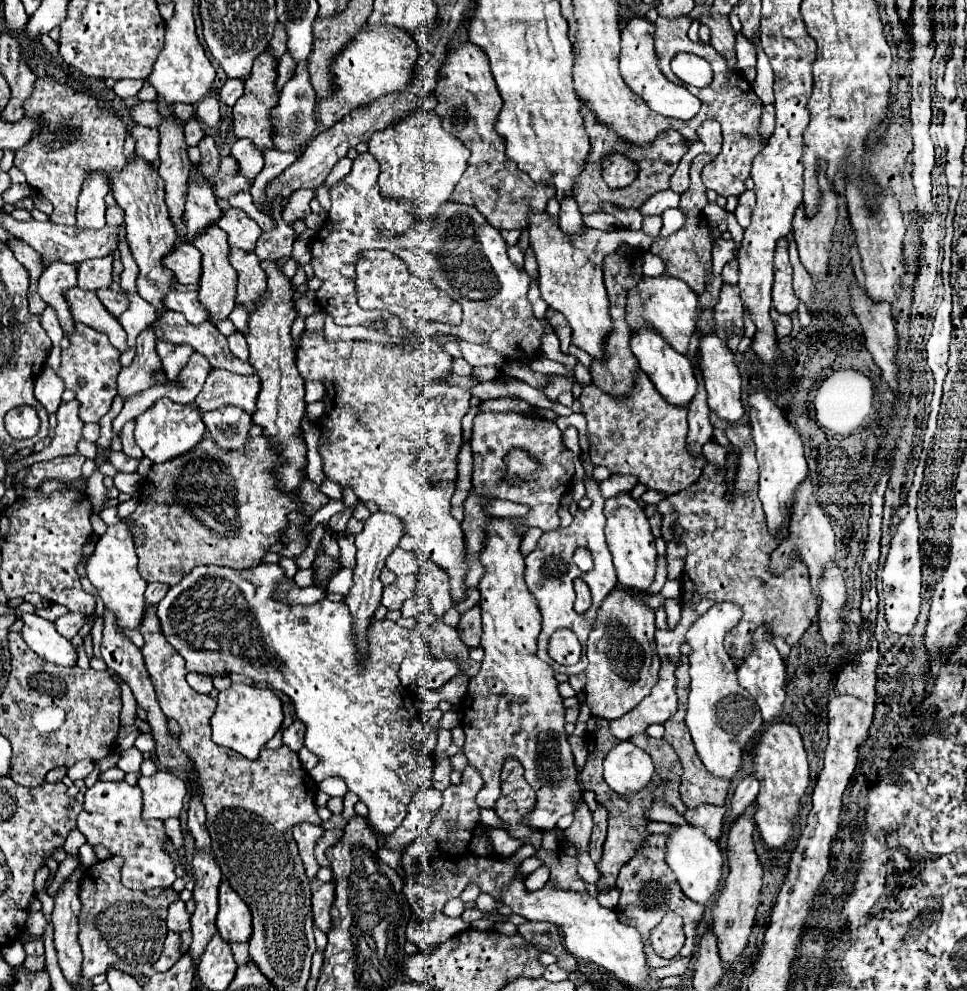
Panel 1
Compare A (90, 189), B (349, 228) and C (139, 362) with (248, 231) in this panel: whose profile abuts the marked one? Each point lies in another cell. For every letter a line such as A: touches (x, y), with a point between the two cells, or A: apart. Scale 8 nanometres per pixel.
A: apart
B: apart
C: apart

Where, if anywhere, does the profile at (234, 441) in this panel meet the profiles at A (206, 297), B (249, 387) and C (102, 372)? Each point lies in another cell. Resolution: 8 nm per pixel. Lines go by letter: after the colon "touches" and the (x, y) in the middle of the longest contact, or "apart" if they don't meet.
A: apart
B: touches (230, 405)
C: apart

